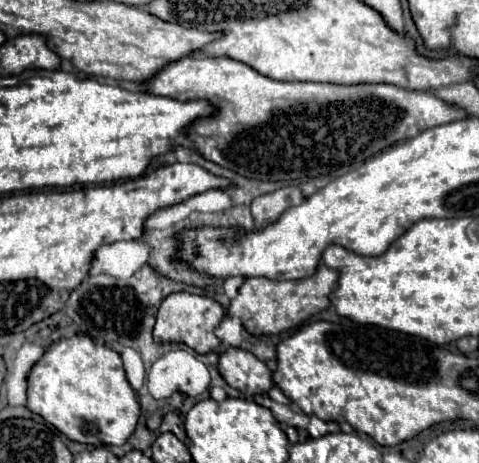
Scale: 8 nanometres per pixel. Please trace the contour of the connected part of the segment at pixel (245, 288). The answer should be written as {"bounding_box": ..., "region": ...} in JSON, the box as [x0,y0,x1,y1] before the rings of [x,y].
{"bounding_box":[229,265,339,335],"region":[[[319,265],[317,273],[297,281],[273,281],[265,277],[249,277],[239,287],[239,295],[231,299],[229,315],[241,317],[243,327],[251,335],[277,335],[287,329],[299,327],[315,313],[327,309],[331,305],[329,295],[337,289],[339,271]]]}

